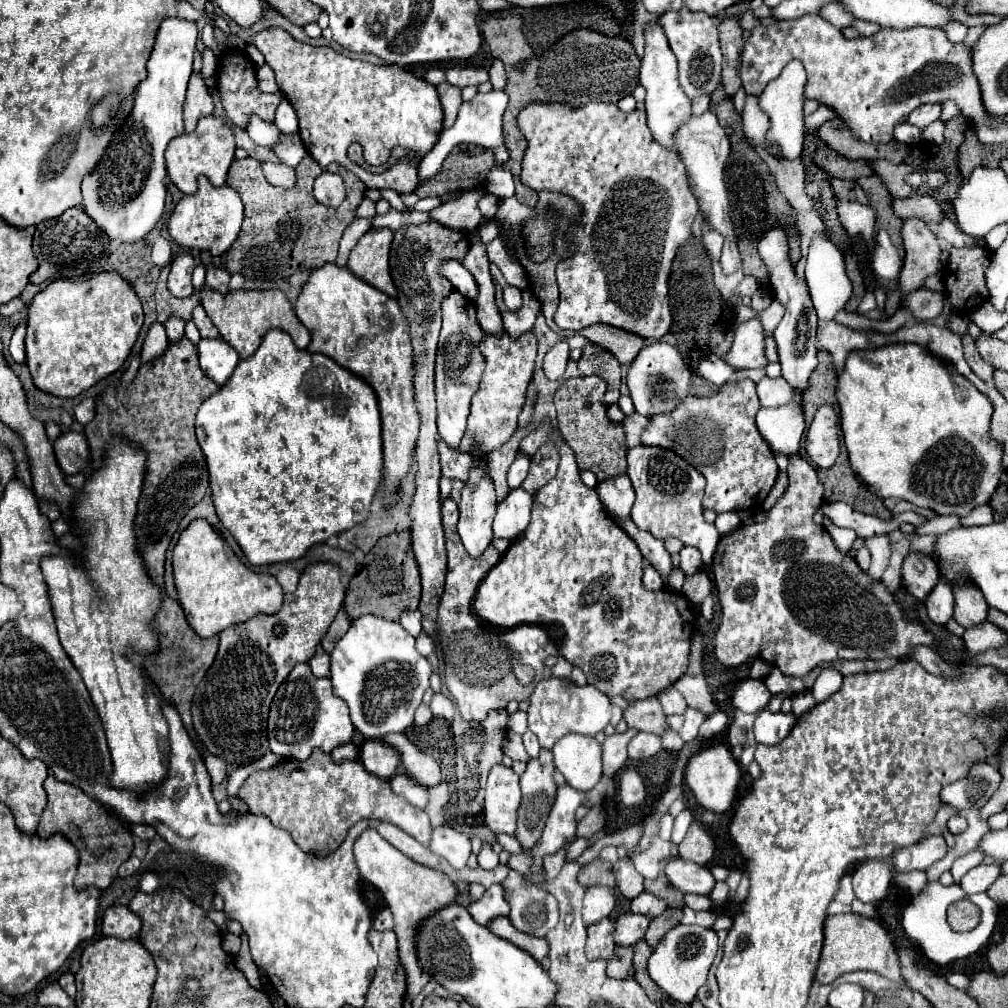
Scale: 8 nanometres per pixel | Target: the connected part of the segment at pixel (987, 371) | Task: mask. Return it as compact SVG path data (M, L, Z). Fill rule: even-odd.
M966 333L966 335L962 335L962 343L964 343L964 355L966 355L966 361L968 361L968 365L972 367L972 371L974 371L982 381L992 383L992 381L994 381L994 379L992 379L994 369L992 369L992 367L978 355L976 341Z

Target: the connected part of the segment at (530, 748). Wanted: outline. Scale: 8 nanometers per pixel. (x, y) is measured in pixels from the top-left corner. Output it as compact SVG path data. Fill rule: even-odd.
M526 731L526 733L522 735L522 739L524 739L524 747L526 747L528 757L530 757L530 759L534 759L534 757L540 753L540 743L538 743L536 735L534 735L532 731Z

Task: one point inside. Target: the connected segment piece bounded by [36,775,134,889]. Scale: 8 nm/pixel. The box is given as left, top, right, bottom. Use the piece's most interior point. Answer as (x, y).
(104, 842)

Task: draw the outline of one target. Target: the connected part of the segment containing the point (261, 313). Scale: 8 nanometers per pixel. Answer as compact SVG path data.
M204 287L200 305L206 309L206 315L220 331L220 337L236 349L240 359L250 357L258 349L258 345L268 329L286 331L294 339L298 349L306 349L306 345L310 343L310 331L296 319L294 307L288 303L284 293L278 289L264 289L264 291L242 289L242 291L228 291L222 295L218 291L212 291L210 287Z

